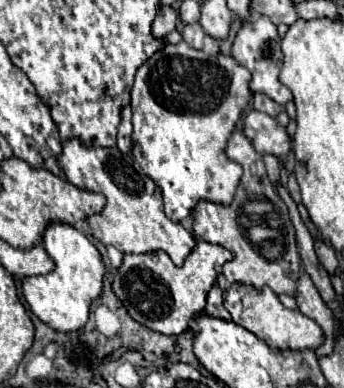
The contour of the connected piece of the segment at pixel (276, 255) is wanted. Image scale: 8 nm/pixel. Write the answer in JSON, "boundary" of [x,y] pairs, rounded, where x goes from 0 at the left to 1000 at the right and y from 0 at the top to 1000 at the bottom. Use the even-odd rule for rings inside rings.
{"boundary":[[[680,335],[657,376],[657,402],[669,412],[686,412],[709,433],[686,505],[663,531],[628,521],[576,521],[576,531],[564,531],[552,552],[558,593],[576,613],[640,629],[674,649],[680,665],[669,675],[651,675],[645,686],[645,706],[669,732],[698,727],[738,742],[785,737],[802,758],[826,753],[855,763],[860,722],[872,711],[872,665],[855,588],[837,562],[831,526],[802,500],[773,454],[762,397],[738,387],[733,366],[698,335]]]}

